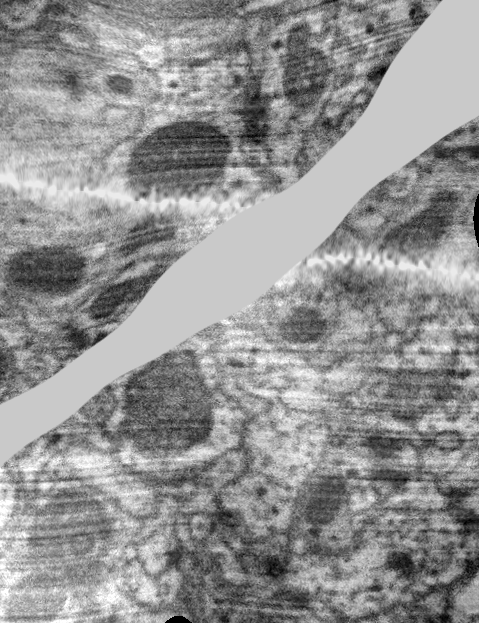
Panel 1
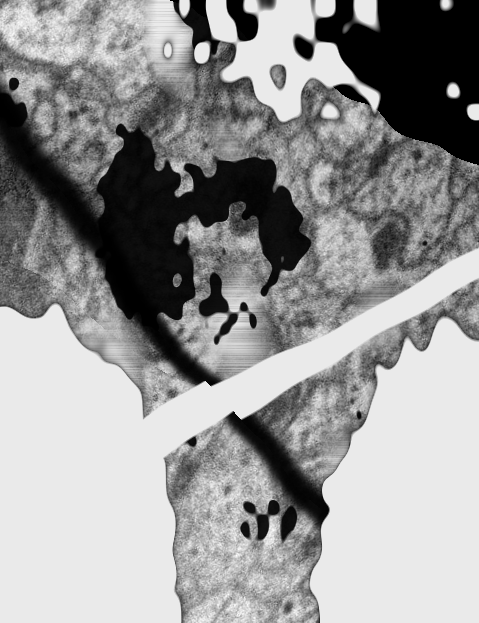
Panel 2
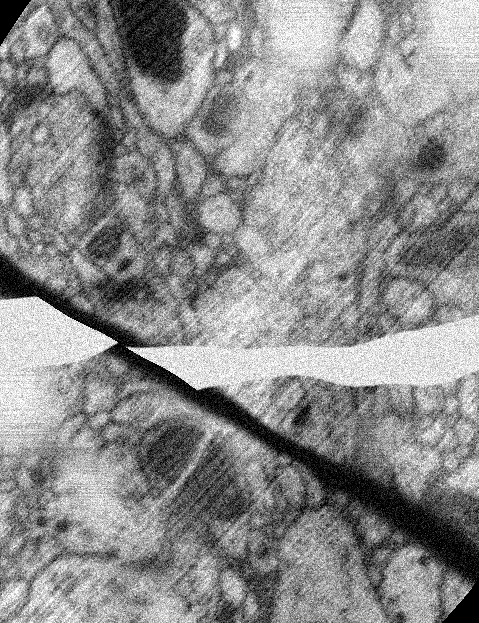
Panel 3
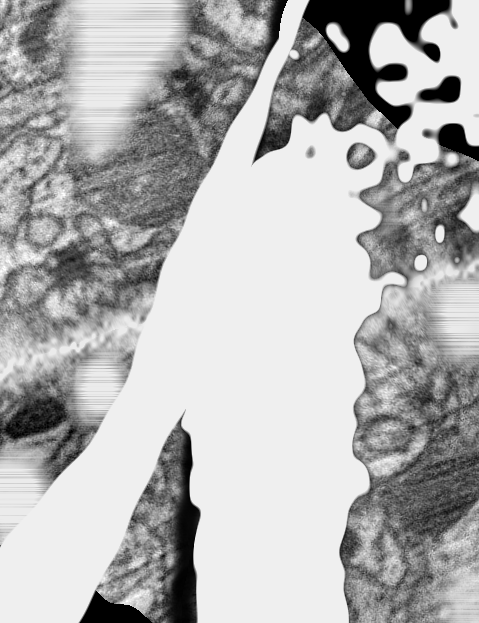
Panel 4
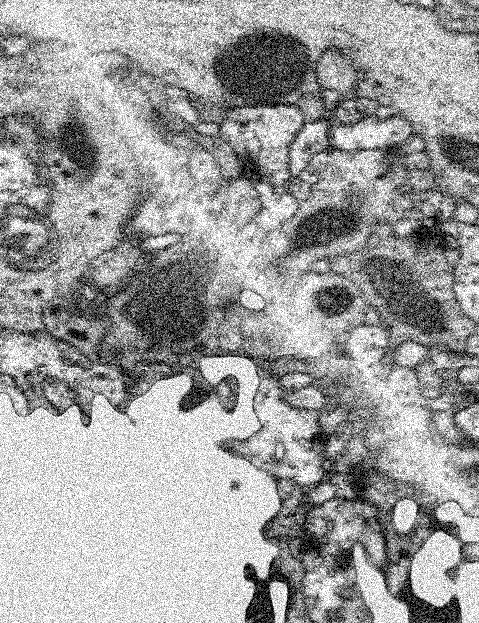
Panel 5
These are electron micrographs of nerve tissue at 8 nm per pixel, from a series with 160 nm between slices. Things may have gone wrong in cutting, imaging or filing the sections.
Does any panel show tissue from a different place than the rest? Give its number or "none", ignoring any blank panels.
3

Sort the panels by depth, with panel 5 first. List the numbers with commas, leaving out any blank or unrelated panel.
5, 4, 2, 1

